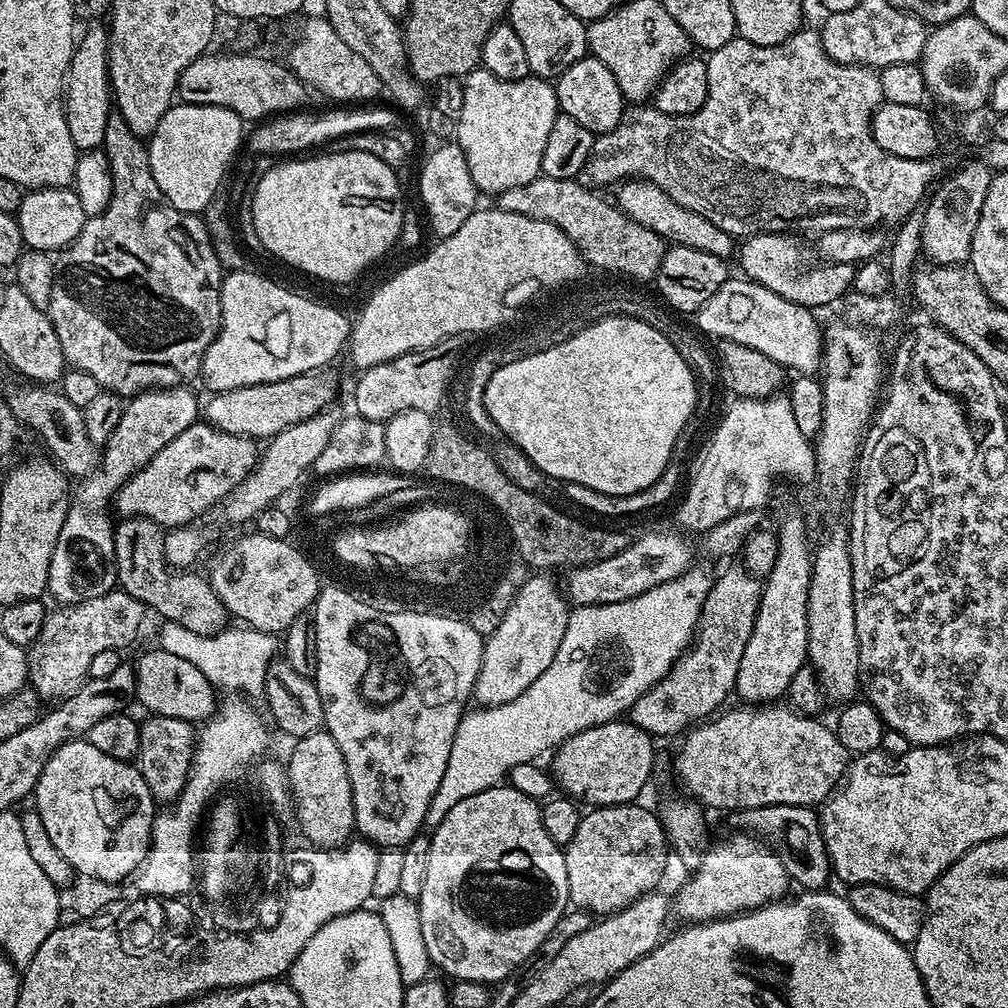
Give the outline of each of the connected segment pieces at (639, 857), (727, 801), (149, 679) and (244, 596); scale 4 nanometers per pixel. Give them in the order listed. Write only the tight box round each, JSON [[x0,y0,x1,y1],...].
[[564,804,670,918],[676,706,850,814],[135,646,218,722],[207,534,322,634]]

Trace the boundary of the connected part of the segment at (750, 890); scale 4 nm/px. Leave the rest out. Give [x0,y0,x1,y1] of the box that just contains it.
[670,834,790,923]

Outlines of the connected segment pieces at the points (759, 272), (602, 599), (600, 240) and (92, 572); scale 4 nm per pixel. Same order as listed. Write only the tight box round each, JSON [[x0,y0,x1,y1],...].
[[738,232,857,310],[562,531,693,605],[498,174,666,281],[47,387,202,605]]

